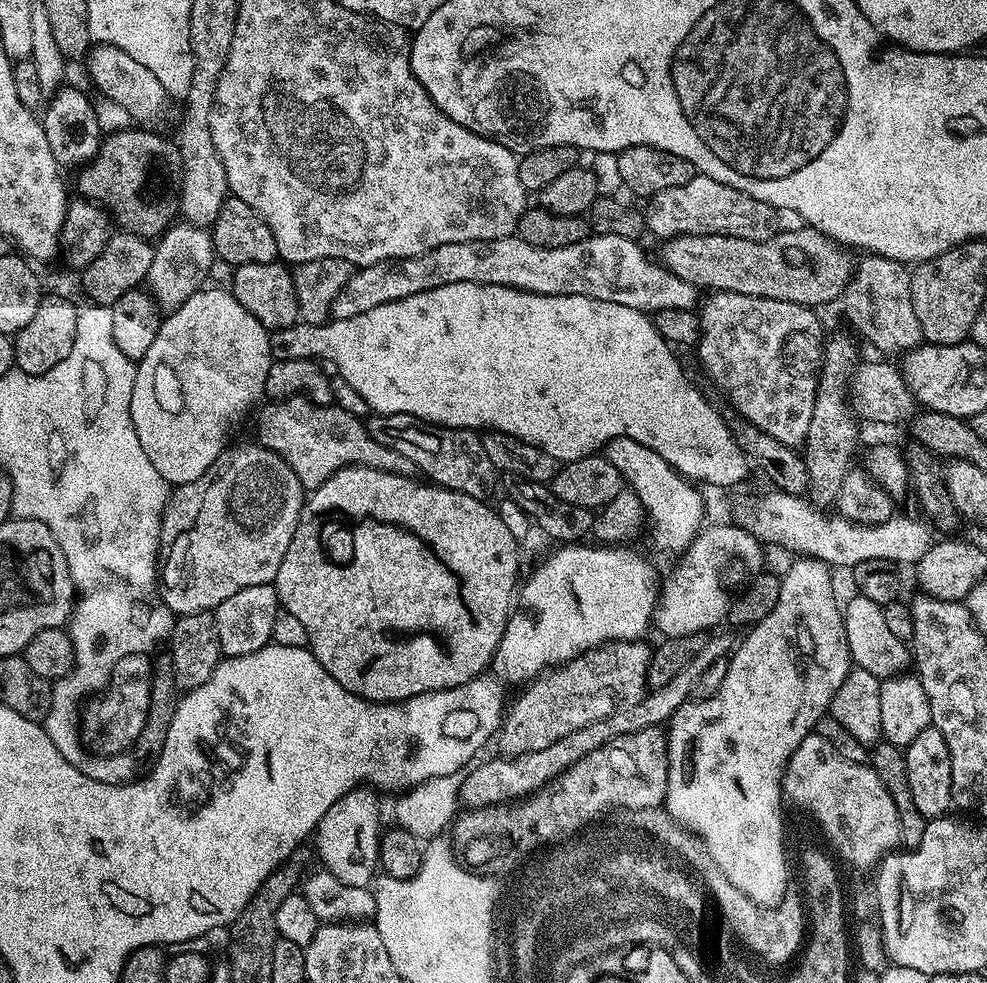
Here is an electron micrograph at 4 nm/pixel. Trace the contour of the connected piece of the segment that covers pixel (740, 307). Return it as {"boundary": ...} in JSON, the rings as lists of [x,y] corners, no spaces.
{"boundary":[[[713,291],[699,309],[700,360],[749,425],[795,449],[803,445],[814,414],[826,333],[807,304]]]}

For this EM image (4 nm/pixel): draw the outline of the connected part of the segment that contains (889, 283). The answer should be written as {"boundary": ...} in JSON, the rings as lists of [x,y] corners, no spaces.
{"boundary":[[[868,254],[863,258],[865,260],[861,264],[859,261],[858,271],[842,297],[842,304],[853,312],[853,326],[888,358],[892,358],[895,352],[907,354],[920,347],[924,335],[922,326],[918,326],[918,314],[914,314],[911,271],[885,256]]]}

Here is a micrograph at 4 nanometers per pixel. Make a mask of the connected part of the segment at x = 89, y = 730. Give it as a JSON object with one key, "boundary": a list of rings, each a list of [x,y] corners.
{"boundary":[[[140,650],[126,654],[126,658],[119,660],[110,674],[112,688],[103,689],[105,692],[100,700],[100,708],[108,712],[112,720],[103,720],[98,713],[92,712],[88,716],[88,721],[83,721],[82,740],[93,753],[102,756],[127,753],[135,745],[138,734],[142,734],[142,722],[146,722],[146,710],[150,710],[152,681],[152,660],[144,657],[144,654]]]}

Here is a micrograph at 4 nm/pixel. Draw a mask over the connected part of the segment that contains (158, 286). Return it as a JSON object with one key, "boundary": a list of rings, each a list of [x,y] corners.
{"boundary":[[[189,222],[173,223],[155,245],[146,281],[147,291],[152,293],[161,309],[171,310],[182,306],[186,298],[205,287],[211,266],[217,259],[212,233],[207,227]]]}

